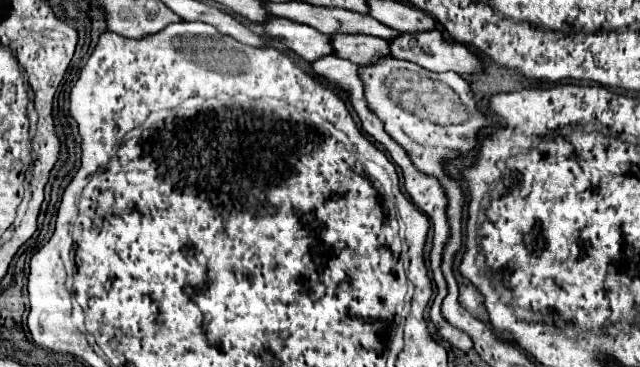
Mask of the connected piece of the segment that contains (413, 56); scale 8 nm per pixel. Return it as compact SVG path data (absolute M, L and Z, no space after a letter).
M439 30L433 32L419 32L419 34L401 34L397 42L391 42L391 56L407 62L415 62L425 70L431 72L457 72L459 76L469 76L469 74L479 74L485 70L483 62L473 54L465 44L459 42L447 42Z

